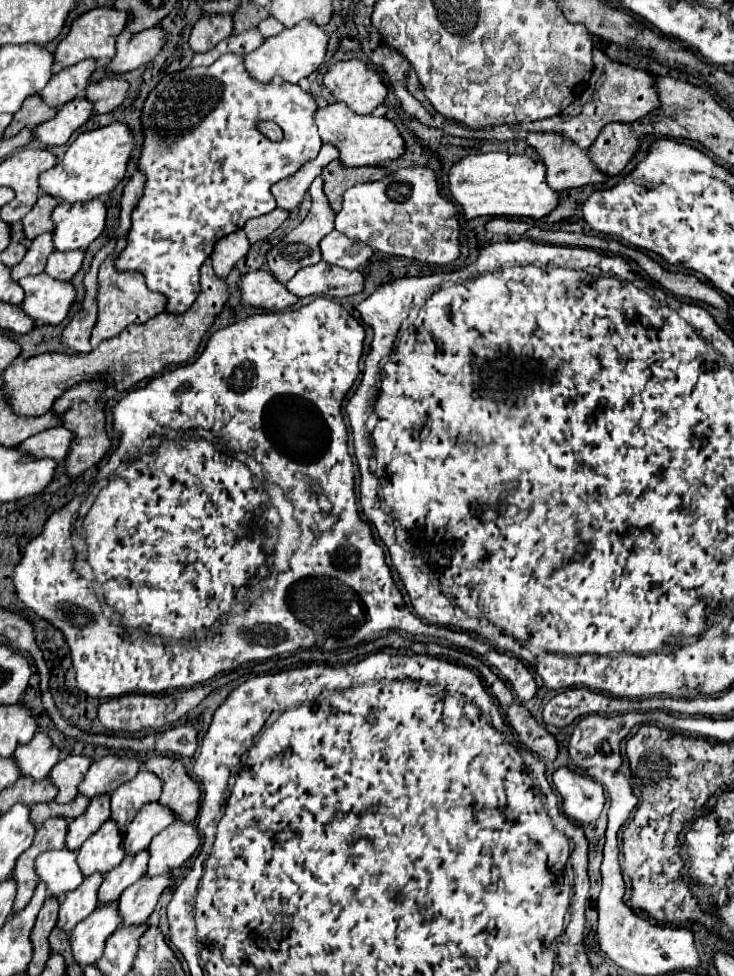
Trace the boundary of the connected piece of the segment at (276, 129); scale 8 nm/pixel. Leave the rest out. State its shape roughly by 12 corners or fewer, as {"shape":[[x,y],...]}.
{"shape":[[260,122],[259,131],[271,141],[281,141],[283,132],[274,122]]}

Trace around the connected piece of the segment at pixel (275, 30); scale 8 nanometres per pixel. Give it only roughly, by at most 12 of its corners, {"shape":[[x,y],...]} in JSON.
{"shape":[[271,18],[257,26],[263,38],[279,34],[285,26]]}

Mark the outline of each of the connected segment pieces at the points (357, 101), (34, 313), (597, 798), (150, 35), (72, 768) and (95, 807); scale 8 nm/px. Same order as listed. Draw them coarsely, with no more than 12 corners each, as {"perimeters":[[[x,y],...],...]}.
{"perimeters":[[[359,60],[333,64],[323,86],[357,114],[387,96],[381,76]],[[25,276],[21,310],[59,324],[75,300],[71,282]],[[559,768],[553,784],[563,812],[595,824],[605,796],[597,782]],[[161,28],[123,30],[107,74],[121,76],[151,62],[165,42]],[[67,756],[57,762],[49,782],[57,786],[57,804],[77,796],[91,760]],[[109,794],[91,800],[87,812],[69,822],[65,848],[75,852],[107,820]]]}

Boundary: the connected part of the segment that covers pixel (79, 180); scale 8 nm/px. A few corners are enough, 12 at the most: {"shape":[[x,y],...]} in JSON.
{"shape":[[125,124],[83,132],[41,174],[67,204],[109,194],[125,176]]}

